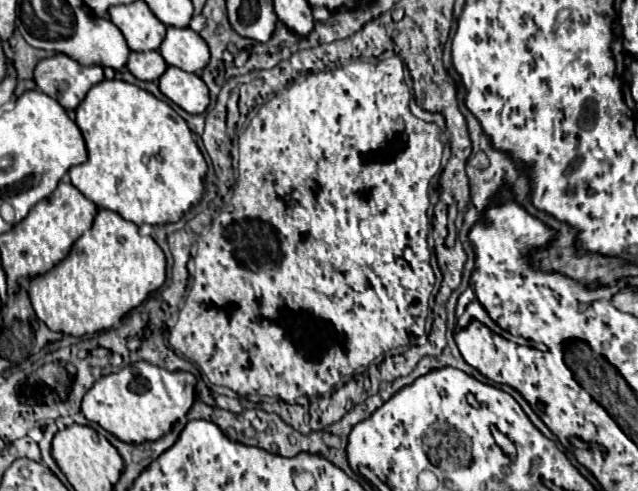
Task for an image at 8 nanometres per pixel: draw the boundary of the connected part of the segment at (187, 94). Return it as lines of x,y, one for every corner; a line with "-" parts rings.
167,67
167,71
159,77
159,89
165,97
191,115
203,113
209,105
209,89
203,79
177,67

